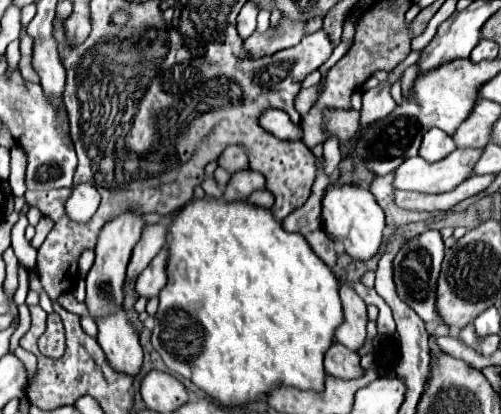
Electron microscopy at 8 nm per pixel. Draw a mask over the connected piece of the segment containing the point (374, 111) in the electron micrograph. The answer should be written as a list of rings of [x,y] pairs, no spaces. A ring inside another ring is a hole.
[[[384,80],[380,86],[366,90],[362,94],[362,110],[360,110],[360,132],[374,124],[380,118],[386,118],[396,108],[390,96],[390,84]]]

